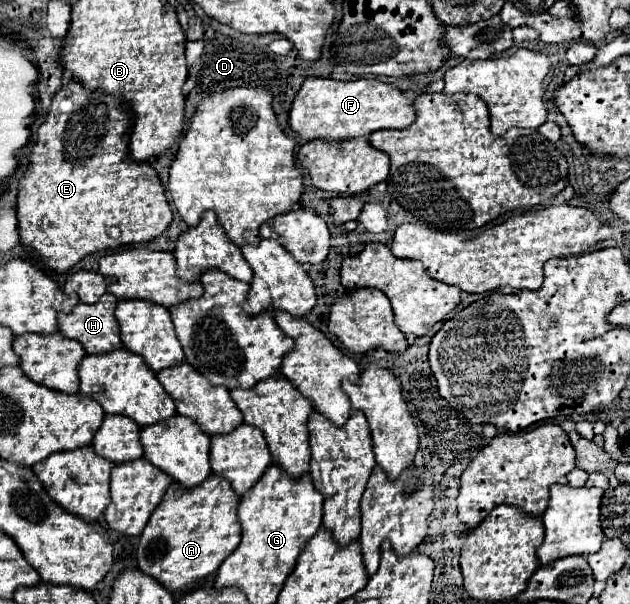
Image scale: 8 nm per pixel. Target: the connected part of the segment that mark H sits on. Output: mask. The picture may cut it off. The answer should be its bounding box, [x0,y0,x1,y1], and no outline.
[59,293,121,355]

